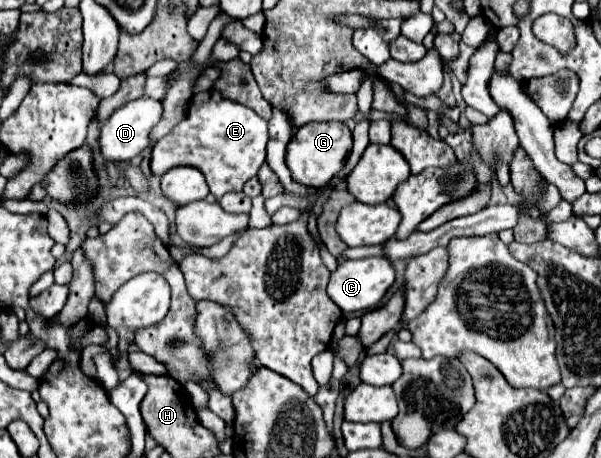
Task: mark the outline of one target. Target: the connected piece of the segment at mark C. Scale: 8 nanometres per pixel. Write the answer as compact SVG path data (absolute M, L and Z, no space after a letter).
M361 258L361 260L345 260L339 264L337 272L331 274L327 294L331 300L345 312L359 312L359 310L375 310L379 308L383 296L395 282L395 268L387 258Z

